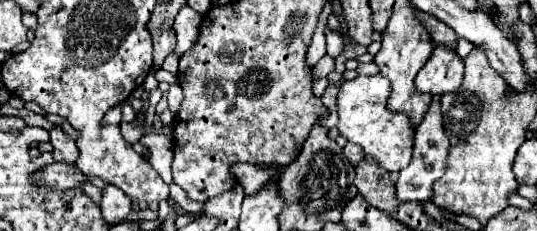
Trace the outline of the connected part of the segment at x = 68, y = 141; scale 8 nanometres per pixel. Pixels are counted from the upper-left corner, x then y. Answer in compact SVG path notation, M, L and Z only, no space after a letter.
M61 124L53 126L49 130L49 136L51 136L51 144L53 144L53 156L55 160L61 160L61 162L75 162L77 156L79 156L79 148L75 146L75 140L61 128Z

